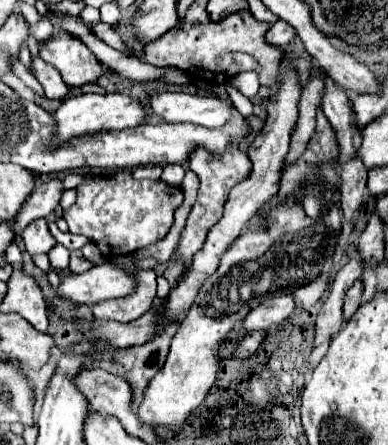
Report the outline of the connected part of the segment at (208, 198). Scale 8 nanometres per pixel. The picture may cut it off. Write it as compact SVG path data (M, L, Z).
M199 147L191 154L188 165L189 169L197 173L200 185L197 201L191 207L187 223L185 223L183 231L181 231L181 239L179 239L177 247L175 247L175 261L185 265L187 269L191 267L193 255L203 247L209 229L223 217L223 205L225 205L225 201L229 197L229 191L237 183L245 181L251 175L251 169L253 169L245 149L239 149L239 153L227 153L227 157L223 157L223 161L211 161L211 157L207 157L207 153L203 153L203 148Z

